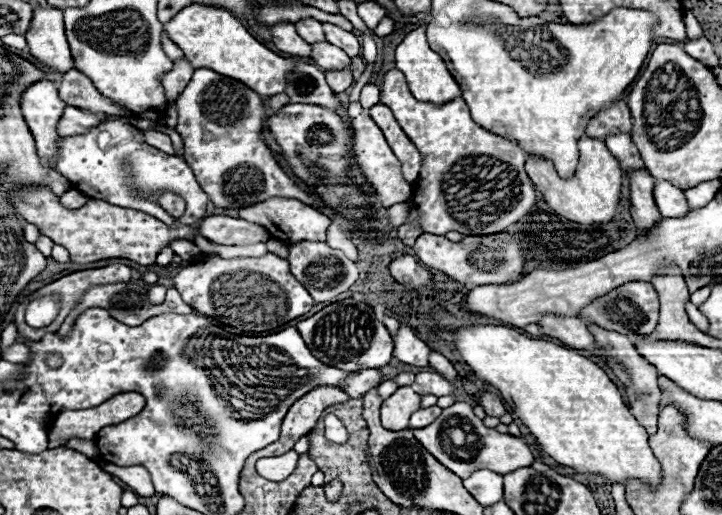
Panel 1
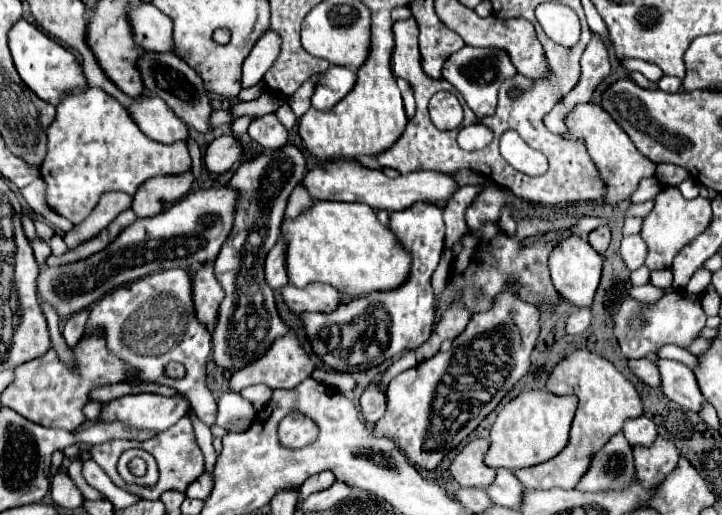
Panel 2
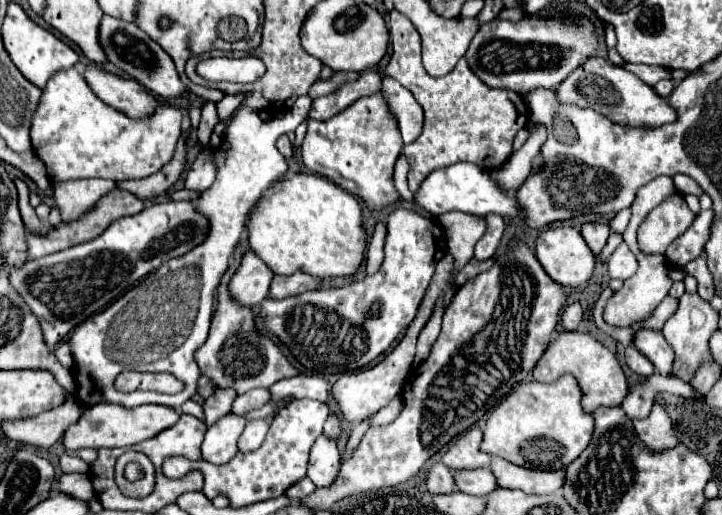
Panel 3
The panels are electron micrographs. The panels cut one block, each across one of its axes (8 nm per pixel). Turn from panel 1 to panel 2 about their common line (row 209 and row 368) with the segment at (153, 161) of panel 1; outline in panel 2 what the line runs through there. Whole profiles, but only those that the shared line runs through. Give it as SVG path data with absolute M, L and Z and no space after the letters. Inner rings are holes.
M186 266L164 270L140 278L132 284L120 286L118 290L110 292L92 306L84 336L100 332L106 340L106 348L110 350L110 354L122 358L126 366L132 366L132 370L138 370L140 378L138 380L130 378L132 386L138 384L170 386L186 394L198 418L204 424L212 426L216 420L216 402L206 386L206 364L212 346L208 328L202 326L202 322L198 322L194 314L192 284L194 284L194 268ZM170 360L184 364L186 376L182 380L170 380L164 376L164 366Z

